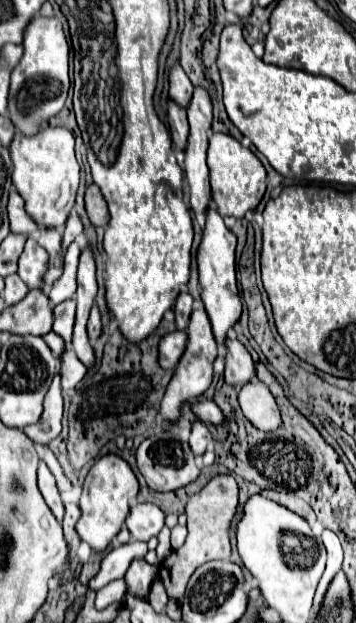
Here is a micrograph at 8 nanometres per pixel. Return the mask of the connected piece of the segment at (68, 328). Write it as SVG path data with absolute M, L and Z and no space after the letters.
M63 301L53 309L53 331L69 345L75 323L75 301Z

